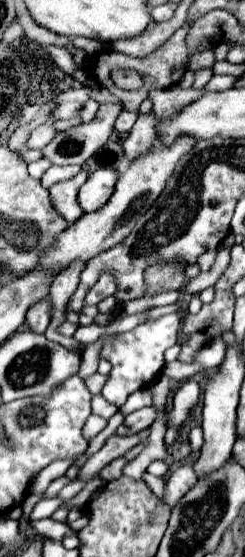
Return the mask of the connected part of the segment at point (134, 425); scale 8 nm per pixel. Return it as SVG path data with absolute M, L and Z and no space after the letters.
M145 407L139 411L133 411L129 415L125 415L123 425L119 425L117 433L121 435L129 435L129 433L139 433L139 429L147 429L157 417L157 411L153 407Z

